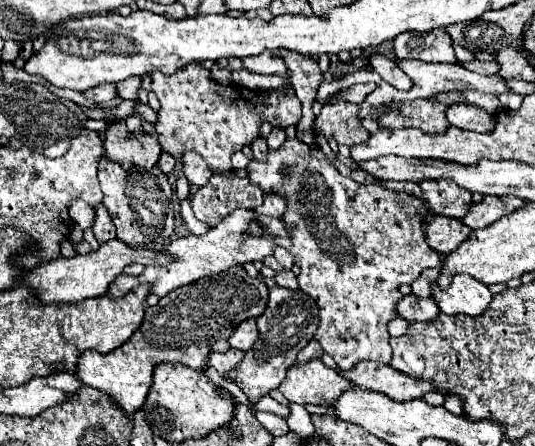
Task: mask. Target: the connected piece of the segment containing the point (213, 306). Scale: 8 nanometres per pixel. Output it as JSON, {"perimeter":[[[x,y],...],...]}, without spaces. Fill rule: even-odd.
{"perimeter":[[[233,267],[217,277],[199,279],[197,283],[179,287],[169,295],[161,297],[155,307],[145,311],[141,327],[131,335],[127,343],[111,353],[85,351],[77,365],[75,375],[83,385],[93,387],[111,397],[125,413],[133,415],[145,403],[145,395],[151,387],[153,367],[157,363],[181,363],[197,371],[203,371],[209,359],[209,345],[217,339],[227,339],[235,327],[245,319],[259,317],[267,307],[267,287],[261,279],[253,279],[243,267]],[[203,311],[201,321],[197,313]]]}

